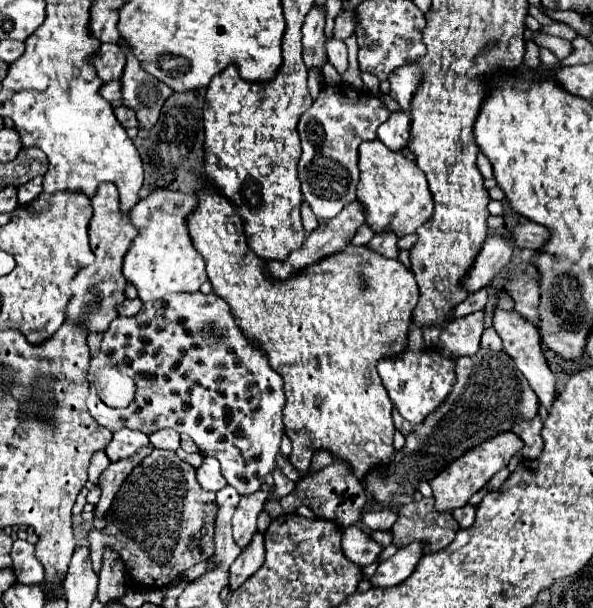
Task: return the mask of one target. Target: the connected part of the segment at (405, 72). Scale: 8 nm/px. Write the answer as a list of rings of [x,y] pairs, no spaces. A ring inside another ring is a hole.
[[[400,66],[392,76],[388,76],[390,82],[390,96],[398,102],[402,110],[410,108],[410,100],[414,96],[414,90],[420,82],[420,68],[418,66]]]

